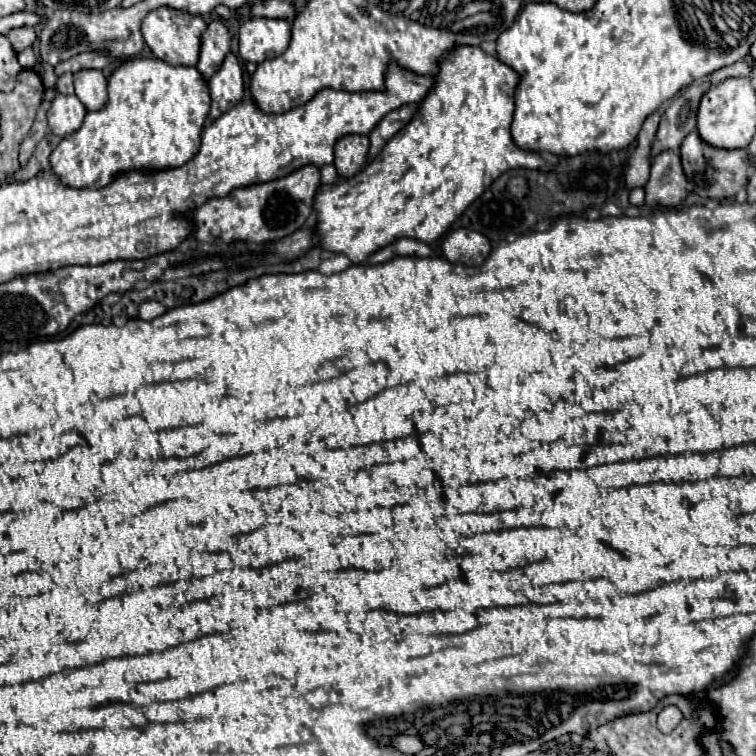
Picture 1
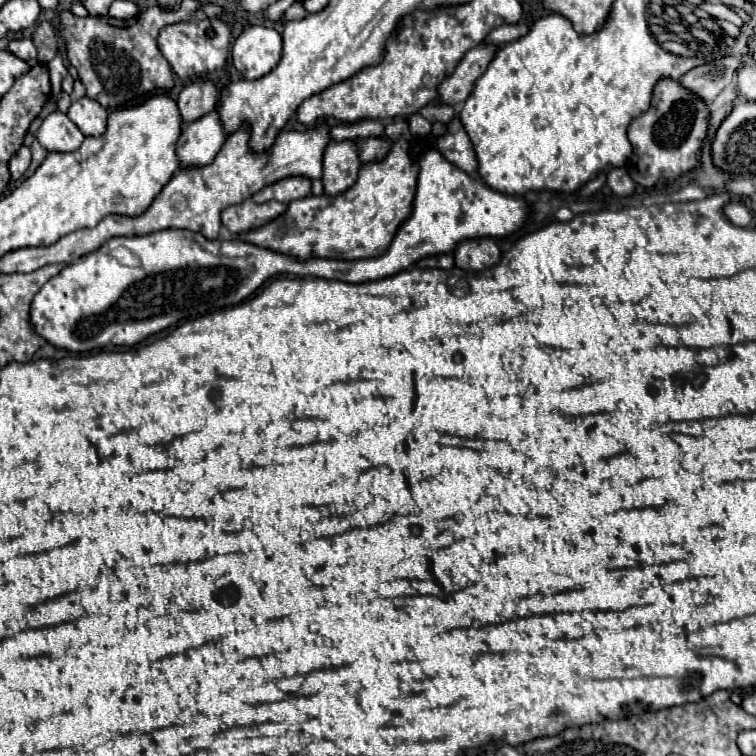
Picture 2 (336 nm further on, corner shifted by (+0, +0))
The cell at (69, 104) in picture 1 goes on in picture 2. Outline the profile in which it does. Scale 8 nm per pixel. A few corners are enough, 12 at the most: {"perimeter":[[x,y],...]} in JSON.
{"perimeter":[[66,114],[44,118],[36,138],[48,152],[72,152],[84,134]]}

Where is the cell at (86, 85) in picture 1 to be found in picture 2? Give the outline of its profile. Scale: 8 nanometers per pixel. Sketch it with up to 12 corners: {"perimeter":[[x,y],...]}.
{"perimeter":[[84,96],[72,102],[68,118],[84,136],[106,132],[108,110]]}

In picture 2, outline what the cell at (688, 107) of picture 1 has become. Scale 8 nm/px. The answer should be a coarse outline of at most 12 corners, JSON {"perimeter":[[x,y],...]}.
{"perimeter":[[740,58],[696,66],[680,84],[710,106],[734,80]]}

